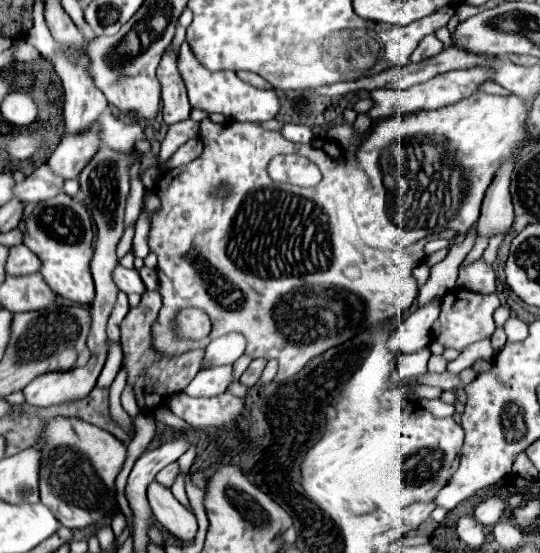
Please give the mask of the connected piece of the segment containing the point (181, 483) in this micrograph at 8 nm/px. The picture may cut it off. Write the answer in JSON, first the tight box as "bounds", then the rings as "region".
{"bounds":[170,473,190,508],"region":[[[179,473],[178,478],[176,478],[176,482],[174,482],[174,486],[172,486],[170,490],[172,490],[172,494],[174,494],[174,496],[176,496],[180,502],[184,502],[184,506],[188,506],[188,508],[190,508],[190,502],[188,502],[188,496],[186,496],[185,479],[183,473]]]}

